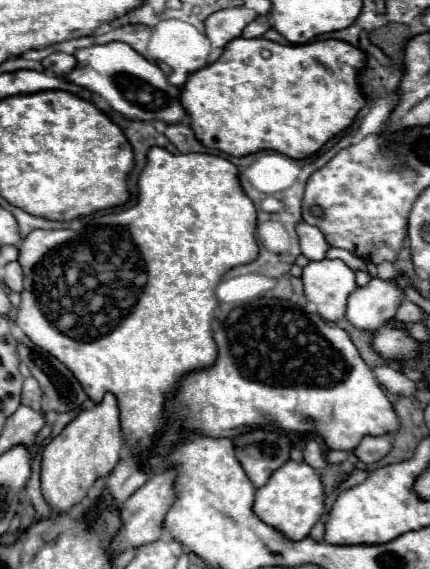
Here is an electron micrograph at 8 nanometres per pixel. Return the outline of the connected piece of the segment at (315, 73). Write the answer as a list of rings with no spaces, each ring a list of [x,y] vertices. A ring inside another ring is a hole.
[[[238,37],[226,45],[218,61],[188,77],[182,87],[182,105],[192,119],[194,135],[210,149],[220,149],[234,157],[272,149],[290,159],[304,159],[344,131],[366,105],[366,95],[358,85],[358,73],[366,69],[366,63],[368,57],[362,49],[338,39],[322,39],[292,47],[264,37]]]

